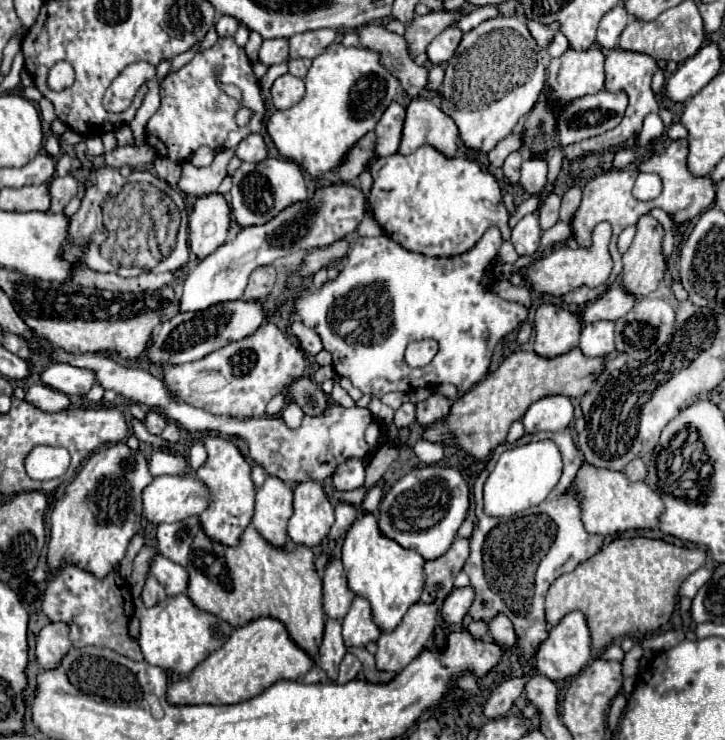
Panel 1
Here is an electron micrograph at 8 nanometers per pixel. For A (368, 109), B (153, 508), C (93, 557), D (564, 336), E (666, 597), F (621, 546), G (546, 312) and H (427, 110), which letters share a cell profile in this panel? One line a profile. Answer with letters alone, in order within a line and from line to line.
A
B
C
D G
E F
H

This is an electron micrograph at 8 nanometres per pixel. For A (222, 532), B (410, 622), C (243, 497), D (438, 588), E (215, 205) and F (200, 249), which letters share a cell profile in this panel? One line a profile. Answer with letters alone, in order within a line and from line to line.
A C
B
D
E F

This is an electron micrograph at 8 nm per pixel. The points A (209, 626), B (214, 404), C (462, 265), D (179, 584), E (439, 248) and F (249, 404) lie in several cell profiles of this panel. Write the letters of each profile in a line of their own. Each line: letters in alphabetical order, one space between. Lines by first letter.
A
B F
C
D
E

